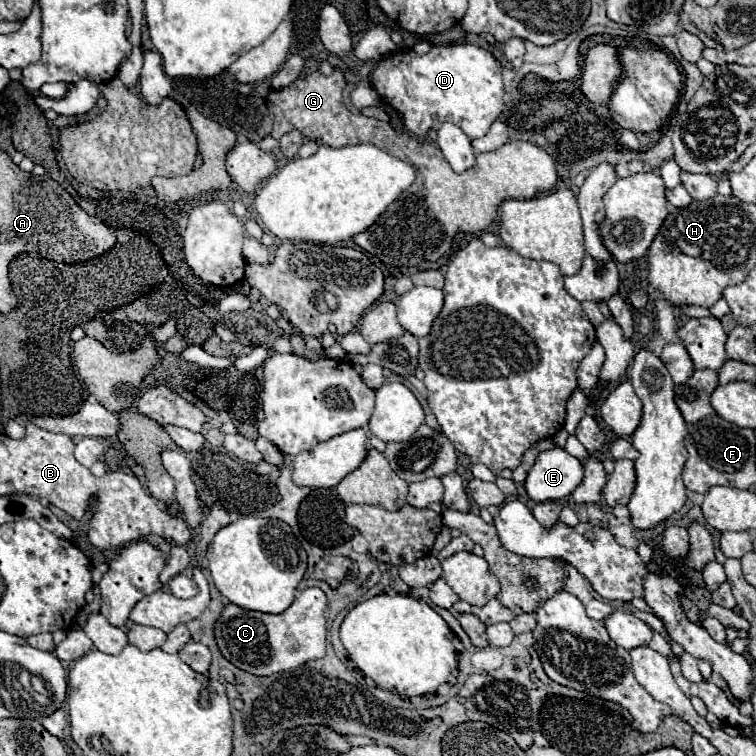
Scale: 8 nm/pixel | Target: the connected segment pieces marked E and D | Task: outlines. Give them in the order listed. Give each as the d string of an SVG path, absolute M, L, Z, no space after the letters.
M552 448L536 458L524 482L528 496L534 502L562 500L582 482L584 466L564 448Z
M474 44L434 46L424 56L418 56L414 50L394 52L388 58L378 62L378 66L372 74L372 84L374 84L376 92L404 116L406 128L418 136L424 136L430 130L438 130L444 122L454 122L470 138L480 138L488 132L492 122L504 110L504 84L502 84L500 64L492 56L492 52L488 52L480 46L474 46Z

